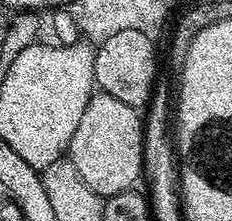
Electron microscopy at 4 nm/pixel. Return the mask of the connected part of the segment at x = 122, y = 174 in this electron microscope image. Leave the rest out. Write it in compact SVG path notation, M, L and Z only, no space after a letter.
M97 91L89 98L86 109L79 119L79 127L75 127L75 135L71 135L71 143L67 150L68 160L73 162L75 171L104 199L111 195L119 195L119 191L134 188L143 177L143 139L145 126L138 110L127 107L115 95Z

